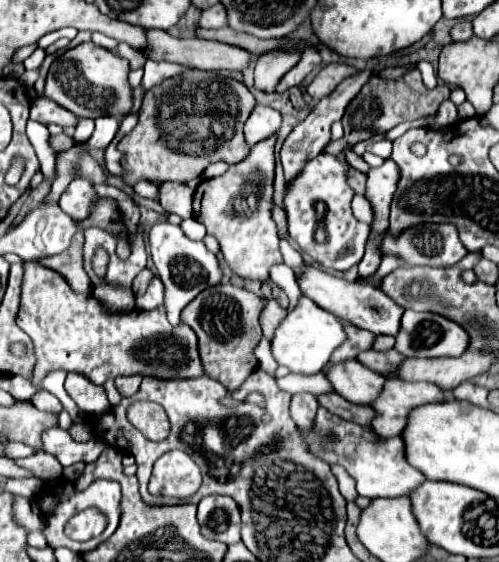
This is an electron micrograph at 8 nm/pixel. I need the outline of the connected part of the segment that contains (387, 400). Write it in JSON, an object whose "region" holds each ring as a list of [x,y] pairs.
{"region":[[[399,378],[387,380],[383,398],[379,398],[379,402],[375,402],[373,406],[379,418],[371,422],[371,428],[379,438],[401,436],[413,408],[445,400],[447,392],[431,382],[405,382]]]}

